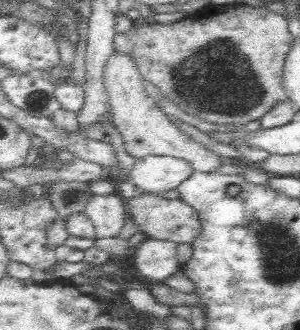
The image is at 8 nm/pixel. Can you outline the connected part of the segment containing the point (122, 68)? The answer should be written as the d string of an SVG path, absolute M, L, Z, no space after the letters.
M114 50L105 61L102 77L110 101L111 123L120 132L126 152L132 157L138 159L146 156L172 156L188 161L193 171L204 173L214 172L221 166L222 157L206 150L200 142L180 131L173 119L148 96L145 81L130 54Z

